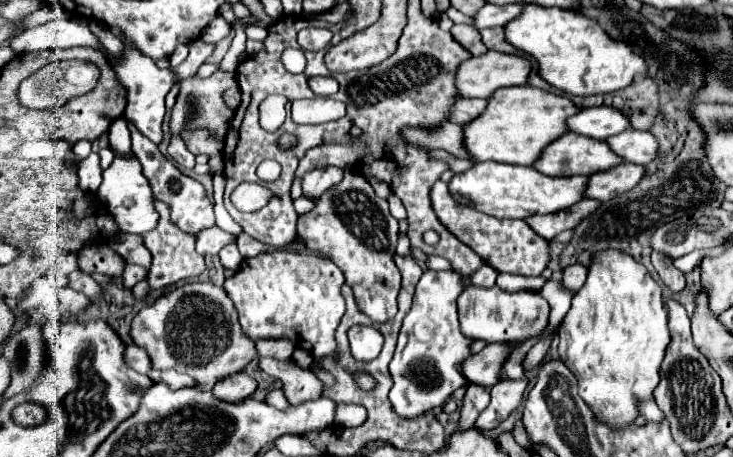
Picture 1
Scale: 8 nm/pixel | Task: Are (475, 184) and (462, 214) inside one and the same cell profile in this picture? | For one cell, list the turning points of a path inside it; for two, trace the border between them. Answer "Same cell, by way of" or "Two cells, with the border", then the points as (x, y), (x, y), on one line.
Two cells, with the border (448, 183), (449, 194), (454, 201), (462, 205), (469, 205), (471, 208), (476, 209), (476, 211), (487, 216), (497, 217), (499, 220), (520, 220)

